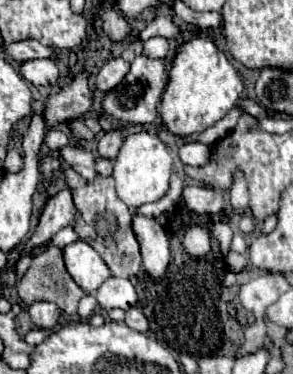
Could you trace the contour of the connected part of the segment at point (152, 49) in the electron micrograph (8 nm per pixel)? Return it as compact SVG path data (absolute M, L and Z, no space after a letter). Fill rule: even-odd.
M152 37L144 43L144 55L148 57L164 57L168 53L170 45L166 37Z

